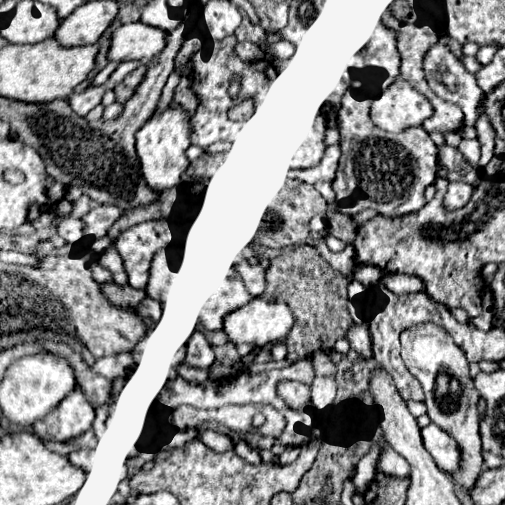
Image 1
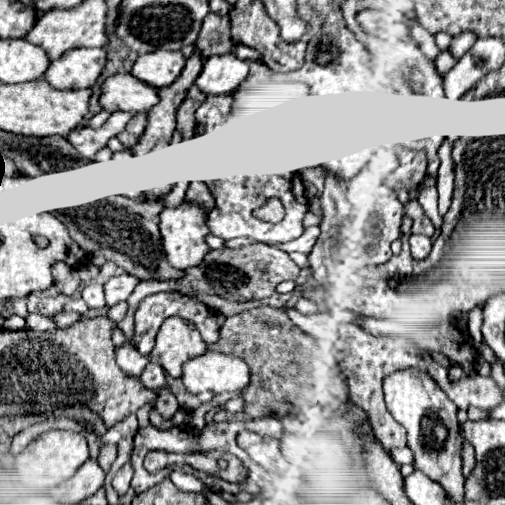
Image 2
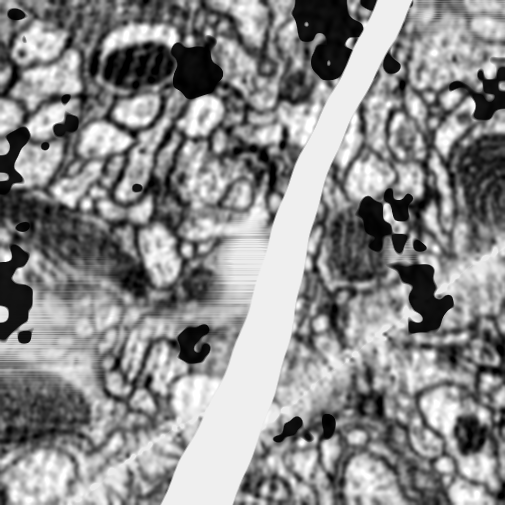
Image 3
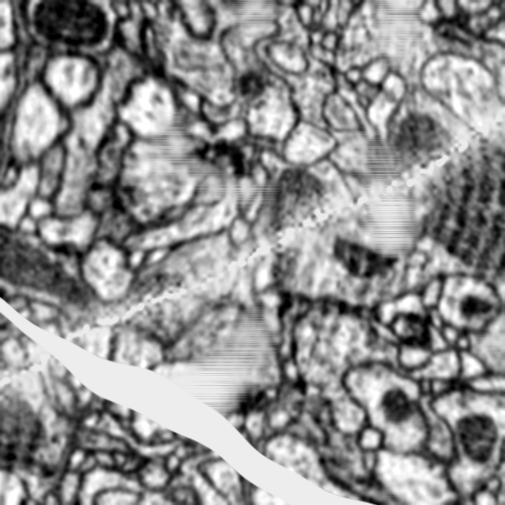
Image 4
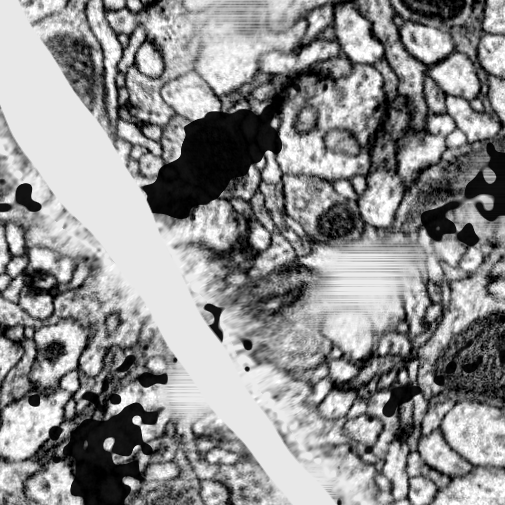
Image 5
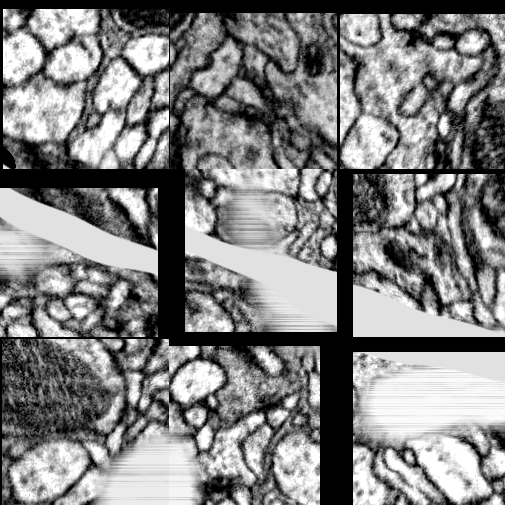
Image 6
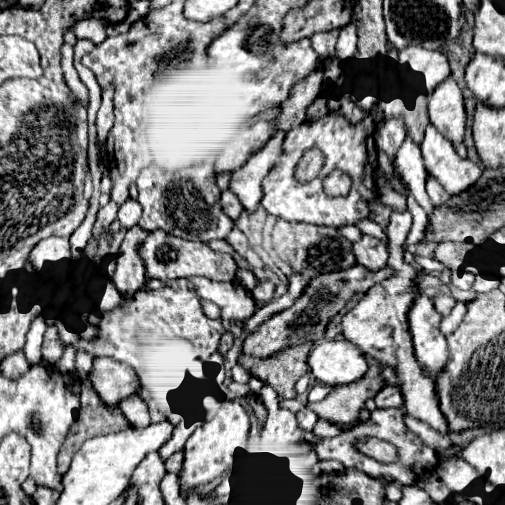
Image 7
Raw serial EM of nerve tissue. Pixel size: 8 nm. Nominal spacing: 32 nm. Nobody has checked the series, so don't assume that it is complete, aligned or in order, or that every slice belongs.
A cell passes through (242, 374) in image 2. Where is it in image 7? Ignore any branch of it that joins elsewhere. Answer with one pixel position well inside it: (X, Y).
(335, 364)

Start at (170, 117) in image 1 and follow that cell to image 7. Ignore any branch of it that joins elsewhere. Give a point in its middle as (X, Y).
(371, 253)

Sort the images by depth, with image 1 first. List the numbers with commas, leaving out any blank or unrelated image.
1, 2, 3, 4, 5, 6, 7

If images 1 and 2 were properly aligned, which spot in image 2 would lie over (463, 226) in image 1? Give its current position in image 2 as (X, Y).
(430, 277)

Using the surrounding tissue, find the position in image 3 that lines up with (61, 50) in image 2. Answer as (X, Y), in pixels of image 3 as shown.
(42, 102)

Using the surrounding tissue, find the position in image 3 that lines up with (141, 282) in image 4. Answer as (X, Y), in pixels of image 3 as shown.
(189, 274)

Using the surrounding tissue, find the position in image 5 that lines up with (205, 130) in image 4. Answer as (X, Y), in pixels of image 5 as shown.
(307, 50)

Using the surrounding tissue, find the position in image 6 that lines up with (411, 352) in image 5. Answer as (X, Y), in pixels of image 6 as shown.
(139, 385)

